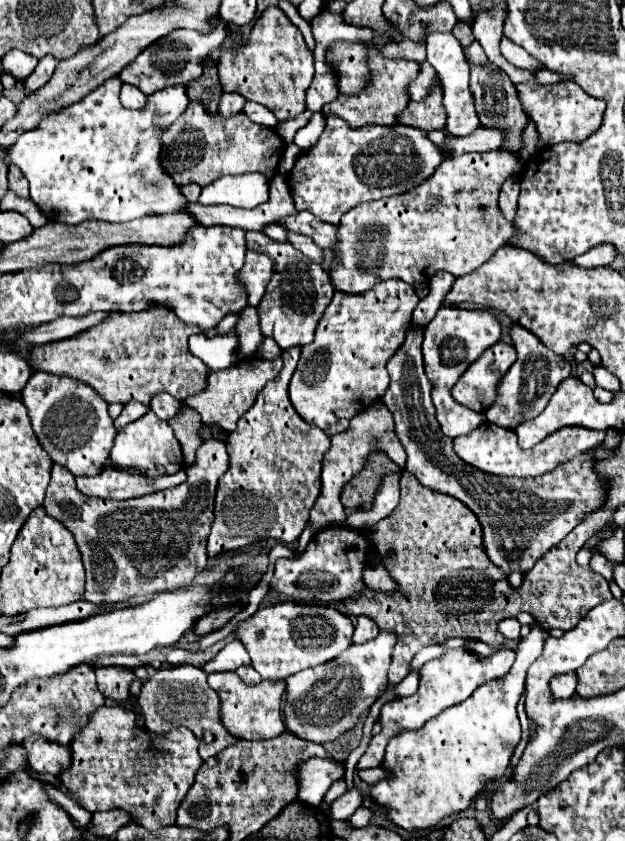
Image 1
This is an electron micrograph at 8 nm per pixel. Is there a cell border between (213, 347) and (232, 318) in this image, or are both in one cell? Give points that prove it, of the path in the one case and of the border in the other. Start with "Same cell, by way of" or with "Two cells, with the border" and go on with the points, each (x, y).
Two cells, with the border (203, 333), (205, 334), (205, 336), (207, 336), (207, 338), (214, 338), (219, 335), (222, 336), (224, 334), (230, 333), (230, 331), (234, 329)

